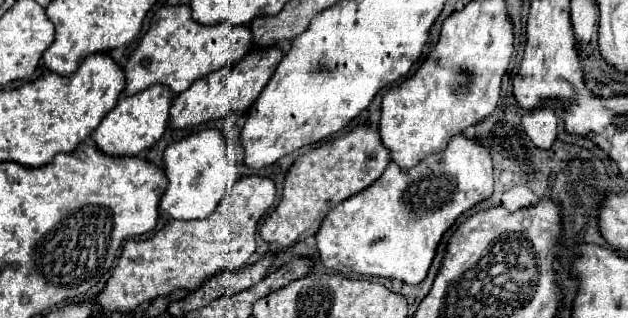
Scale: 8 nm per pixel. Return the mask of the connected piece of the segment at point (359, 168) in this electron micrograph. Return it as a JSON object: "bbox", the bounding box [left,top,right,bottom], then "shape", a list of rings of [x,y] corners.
{"bbox":[261,124,391,248],"shape":[[[359,124],[347,134],[341,134],[309,150],[307,154],[299,156],[289,168],[281,202],[267,216],[261,228],[261,238],[269,244],[279,244],[287,248],[295,242],[305,240],[307,236],[313,236],[331,208],[371,186],[389,166],[389,162],[391,154],[381,142],[379,128],[369,124]]]}

